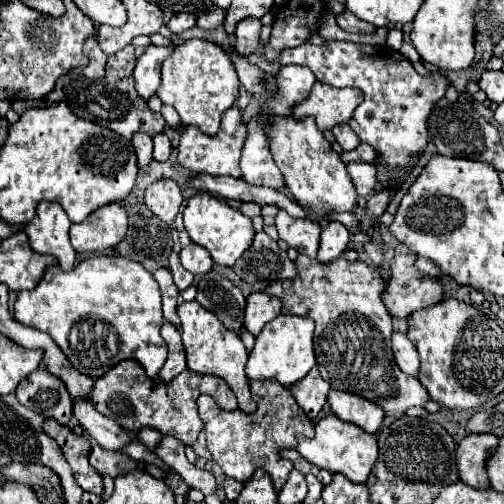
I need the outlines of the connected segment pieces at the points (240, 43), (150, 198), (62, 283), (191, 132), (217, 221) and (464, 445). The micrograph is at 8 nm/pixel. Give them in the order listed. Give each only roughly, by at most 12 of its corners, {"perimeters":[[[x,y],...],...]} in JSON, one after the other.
{"perimeters":[[[260,19],[236,27],[236,51],[254,53],[260,45]],[[162,179],[146,189],[144,203],[172,225],[182,205],[176,181]],[[124,257],[50,267],[14,319],[98,379],[156,379],[154,277]],[[234,105],[214,137],[184,127],[178,163],[238,177],[246,127]],[[210,193],[184,207],[184,229],[226,267],[250,247],[252,219]],[[490,433],[466,435],[456,461],[460,479],[488,489],[486,463],[498,447]]]}

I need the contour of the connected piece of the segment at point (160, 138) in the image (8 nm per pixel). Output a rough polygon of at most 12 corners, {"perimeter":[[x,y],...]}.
{"perimeter":[[164,133],[154,137],[154,159],[166,161],[172,151]]}

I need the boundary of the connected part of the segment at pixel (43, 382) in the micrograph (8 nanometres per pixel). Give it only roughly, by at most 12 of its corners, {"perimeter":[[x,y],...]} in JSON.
{"perimeter":[[36,369],[18,383],[22,405],[68,423],[72,399],[56,375]]}

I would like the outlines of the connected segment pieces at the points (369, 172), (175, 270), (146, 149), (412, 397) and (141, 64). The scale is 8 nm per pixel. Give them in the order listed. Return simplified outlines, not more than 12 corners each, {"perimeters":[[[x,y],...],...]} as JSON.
{"perimeters":[[[358,161],[346,167],[360,197],[376,189],[376,167]],[[176,253],[170,255],[174,285],[184,291],[192,285],[192,277],[182,269]],[[134,133],[132,145],[138,165],[152,161],[152,137]],[[296,259],[268,293],[316,321],[332,389],[386,413],[430,395],[390,347],[386,281],[362,261]],[[150,45],[136,61],[134,85],[148,101],[160,87],[160,65],[172,49]]]}

